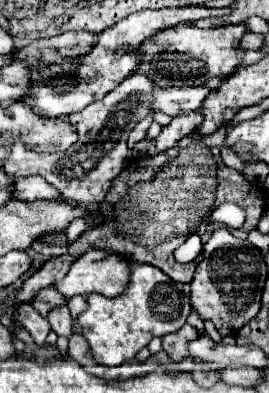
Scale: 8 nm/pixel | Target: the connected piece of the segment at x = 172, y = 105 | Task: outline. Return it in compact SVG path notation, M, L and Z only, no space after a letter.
M188 86L188 88L154 88L150 96L150 108L154 112L164 112L176 116L180 112L196 110L208 96L210 86Z

